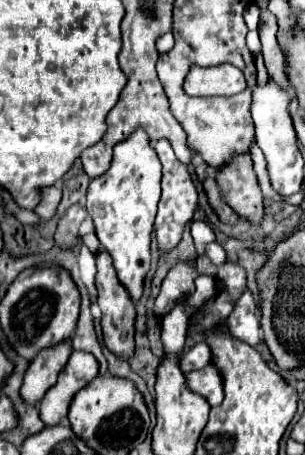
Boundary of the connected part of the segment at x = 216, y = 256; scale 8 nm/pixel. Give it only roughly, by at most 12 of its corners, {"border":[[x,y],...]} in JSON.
{"border":[[217,242],[208,244],[205,254],[215,265],[225,263],[226,253]]}

